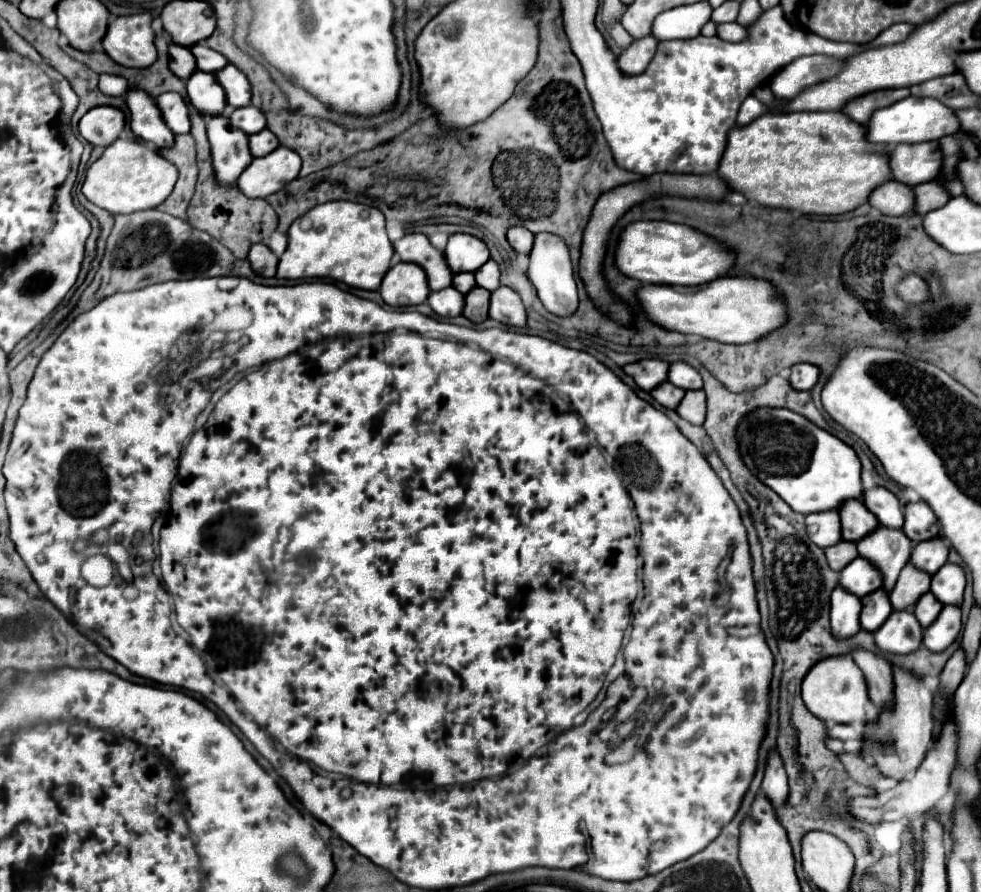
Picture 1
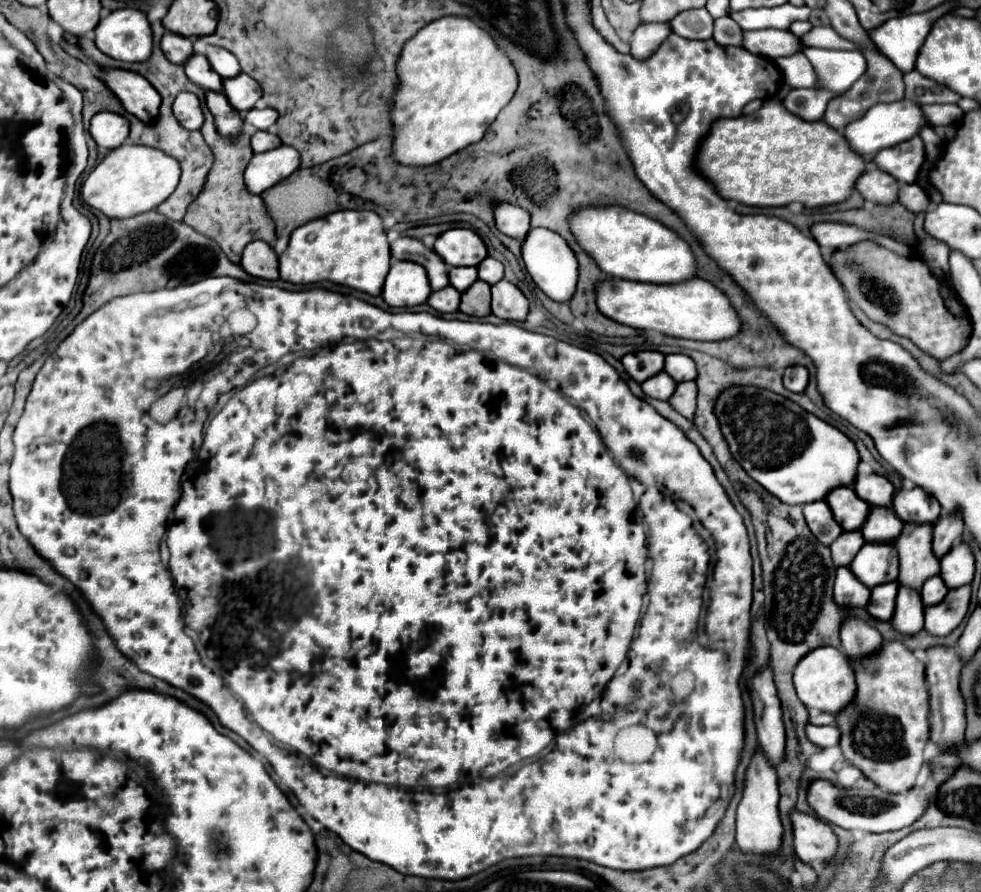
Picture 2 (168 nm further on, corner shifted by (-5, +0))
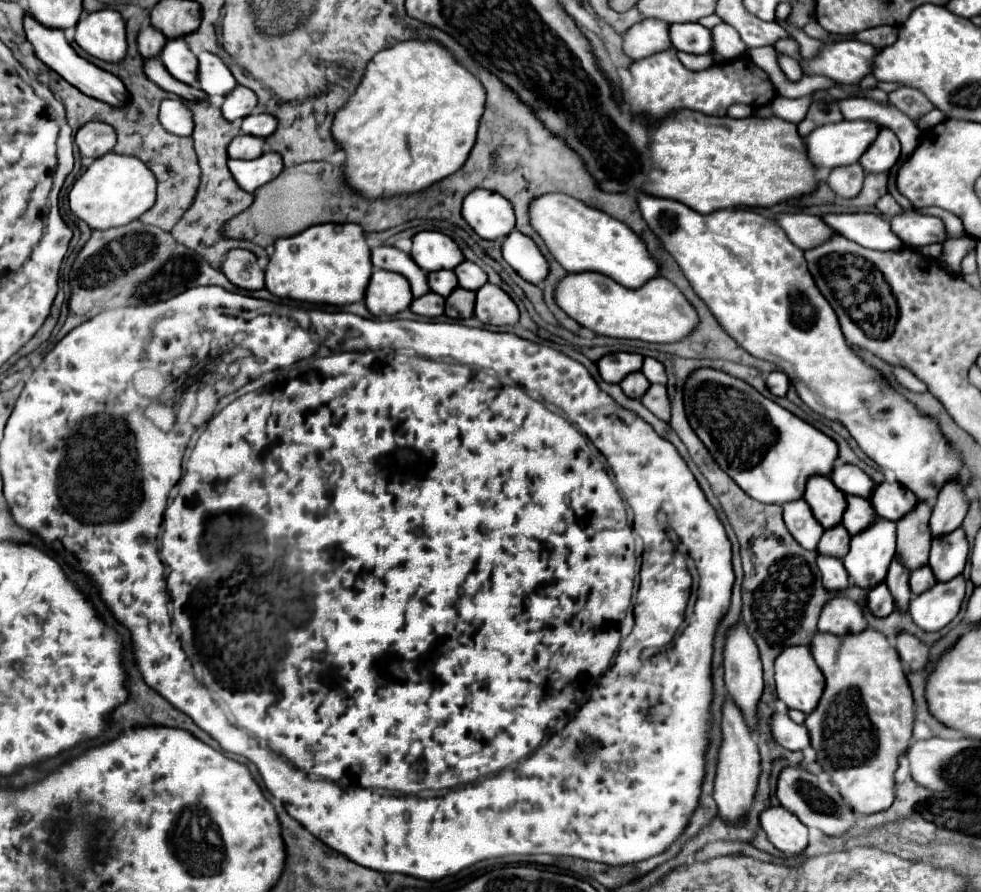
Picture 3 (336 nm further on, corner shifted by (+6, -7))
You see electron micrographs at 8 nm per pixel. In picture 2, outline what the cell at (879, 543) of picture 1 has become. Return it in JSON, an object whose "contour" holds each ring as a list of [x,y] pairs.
{"contour":[[[872,507],[872,515],[868,515],[868,525],[862,527],[862,535],[868,543],[894,545],[902,533],[902,527],[904,521],[898,519],[894,511]]]}

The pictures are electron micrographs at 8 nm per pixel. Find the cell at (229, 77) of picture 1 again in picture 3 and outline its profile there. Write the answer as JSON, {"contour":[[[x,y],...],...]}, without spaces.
{"contour":[[[237,86],[231,94],[225,96],[225,102],[223,102],[221,110],[223,110],[223,116],[229,122],[235,122],[235,120],[241,120],[241,118],[249,116],[255,106],[257,106],[257,96],[249,88]]]}

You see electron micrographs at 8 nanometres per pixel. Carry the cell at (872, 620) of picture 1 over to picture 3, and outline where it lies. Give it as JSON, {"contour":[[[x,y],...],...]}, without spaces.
{"contour":[[[881,582],[879,586],[875,586],[871,592],[869,592],[869,610],[877,616],[889,616],[893,612],[895,604],[893,604],[893,596],[887,588],[885,582]]]}

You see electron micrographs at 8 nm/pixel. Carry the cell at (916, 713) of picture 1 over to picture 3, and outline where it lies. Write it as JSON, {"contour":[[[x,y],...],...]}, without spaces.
{"contour":[[[873,628],[845,636],[815,632],[811,646],[813,658],[825,676],[825,690],[821,694],[821,700],[817,708],[805,718],[811,746],[817,752],[817,762],[831,776],[839,794],[853,812],[873,814],[887,810],[895,800],[893,774],[899,766],[899,756],[905,752],[905,748],[909,748],[915,720],[911,690],[905,680],[903,666],[897,658],[897,650],[887,640],[887,636],[879,634]]]}

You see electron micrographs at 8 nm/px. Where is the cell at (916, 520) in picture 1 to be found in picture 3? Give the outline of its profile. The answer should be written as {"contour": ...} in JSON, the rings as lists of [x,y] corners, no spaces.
{"contour":[[[881,482],[875,486],[873,494],[871,494],[871,504],[877,512],[877,516],[885,518],[885,520],[899,520],[903,518],[909,510],[915,508],[917,498],[913,492],[909,492],[905,486],[901,484],[889,484],[889,482]]]}

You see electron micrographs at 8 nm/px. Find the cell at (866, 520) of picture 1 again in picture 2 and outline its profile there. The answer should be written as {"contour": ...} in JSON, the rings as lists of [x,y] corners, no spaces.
{"contour":[[[838,487],[830,491],[826,503],[844,531],[860,531],[870,515],[868,503],[864,503],[852,487]]]}

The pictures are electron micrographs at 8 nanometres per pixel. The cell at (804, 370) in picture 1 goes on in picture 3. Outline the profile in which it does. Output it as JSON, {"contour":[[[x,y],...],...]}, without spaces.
{"contour":[[[775,370],[767,376],[767,388],[771,390],[773,396],[785,396],[785,392],[789,388],[789,378],[785,376],[785,372]]]}

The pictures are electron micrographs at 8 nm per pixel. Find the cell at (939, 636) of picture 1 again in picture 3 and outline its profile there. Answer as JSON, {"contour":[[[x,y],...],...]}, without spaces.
{"contour":[[[959,574],[949,582],[937,582],[925,594],[913,596],[909,600],[909,614],[921,630],[937,632],[957,616],[963,598],[965,580]]]}

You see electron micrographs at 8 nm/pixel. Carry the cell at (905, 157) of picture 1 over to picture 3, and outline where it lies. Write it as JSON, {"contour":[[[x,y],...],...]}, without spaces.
{"contour":[[[881,126],[873,144],[859,158],[859,164],[867,172],[889,172],[891,166],[899,158],[899,150],[901,150],[901,146],[899,146],[897,136],[889,128]]]}

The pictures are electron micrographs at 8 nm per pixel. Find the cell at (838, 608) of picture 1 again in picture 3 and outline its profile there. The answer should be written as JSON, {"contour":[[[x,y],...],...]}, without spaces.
{"contour":[[[817,556],[817,566],[821,570],[823,582],[827,590],[841,590],[847,586],[847,570],[843,566],[841,560],[833,558],[833,556]]]}

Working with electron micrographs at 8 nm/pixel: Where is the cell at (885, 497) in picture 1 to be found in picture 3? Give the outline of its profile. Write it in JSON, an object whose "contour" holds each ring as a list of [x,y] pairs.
{"contour":[[[853,464],[835,466],[833,472],[829,474],[829,478],[843,494],[857,494],[863,498],[867,498],[875,486],[875,482],[861,468],[853,466]]]}

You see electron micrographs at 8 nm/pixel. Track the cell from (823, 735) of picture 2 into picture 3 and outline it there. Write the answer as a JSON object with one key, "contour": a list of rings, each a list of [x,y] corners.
{"contour":[[[773,712],[769,720],[769,728],[773,738],[787,750],[803,750],[811,746],[809,742],[809,732],[805,730],[803,724],[795,724],[787,712]]]}

